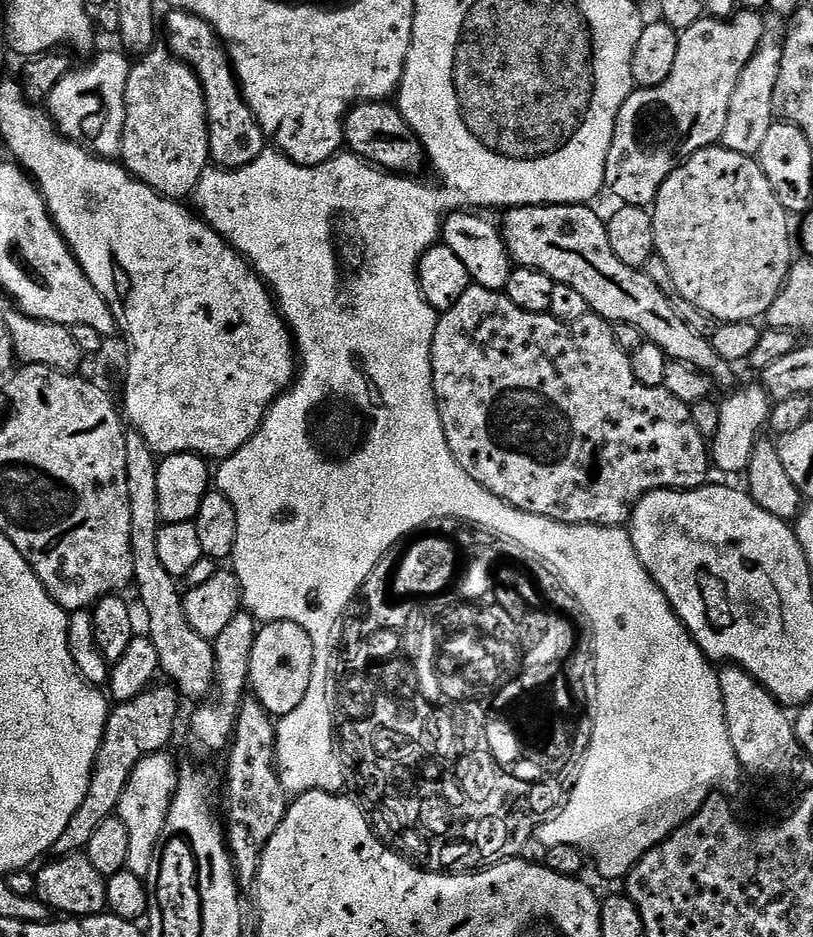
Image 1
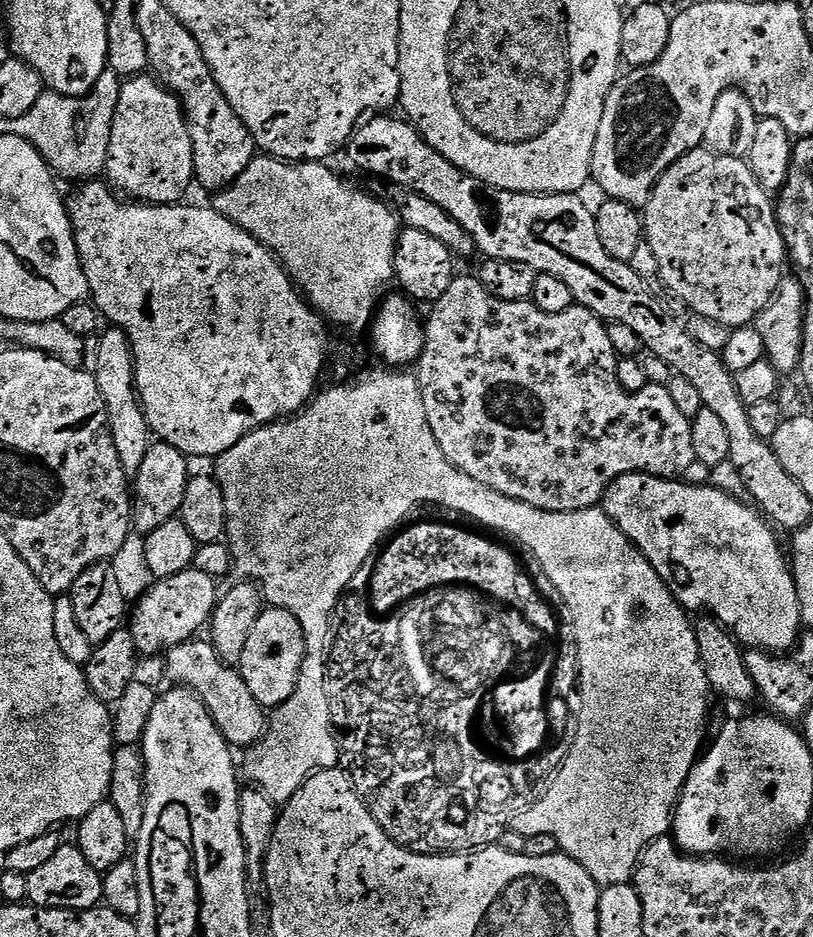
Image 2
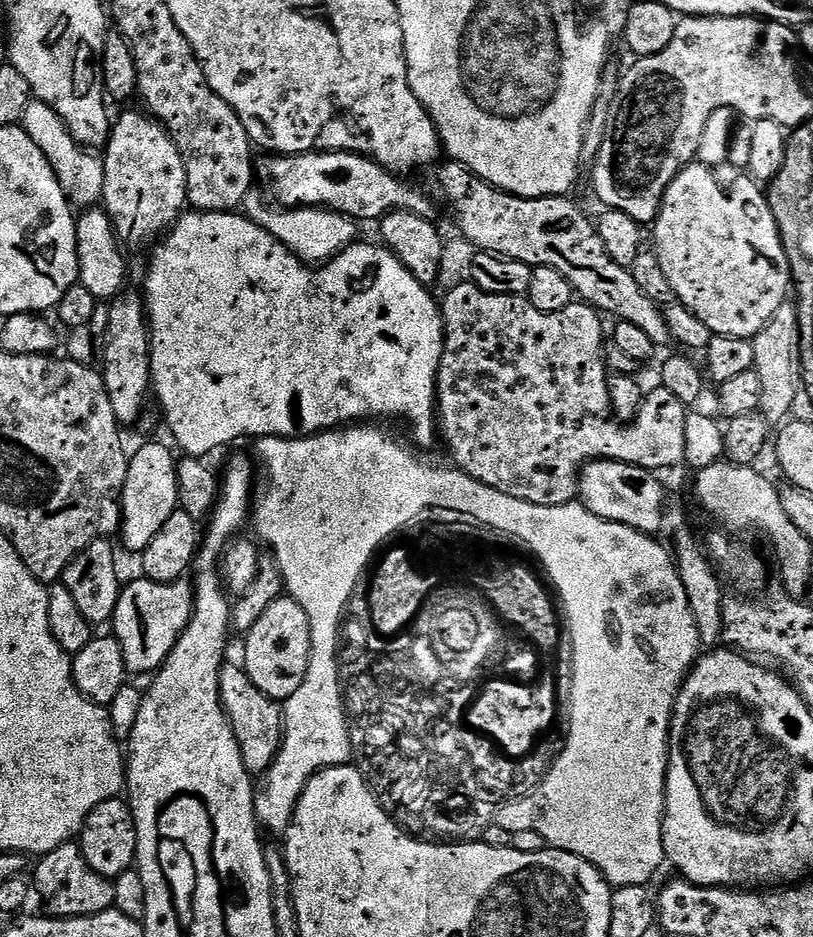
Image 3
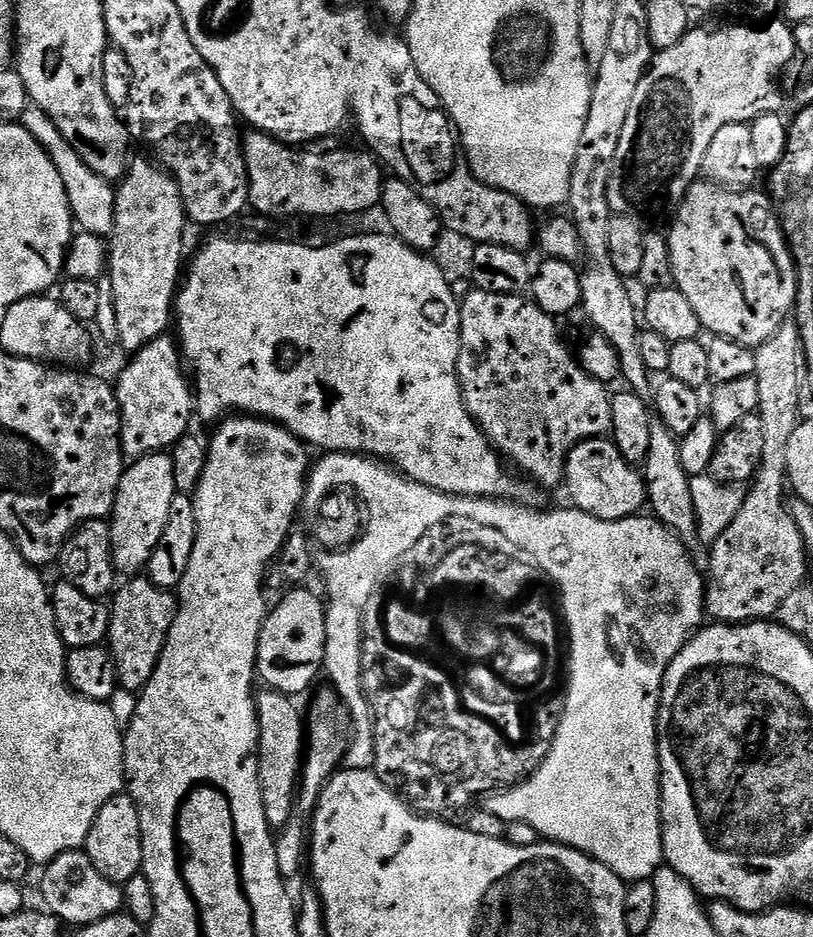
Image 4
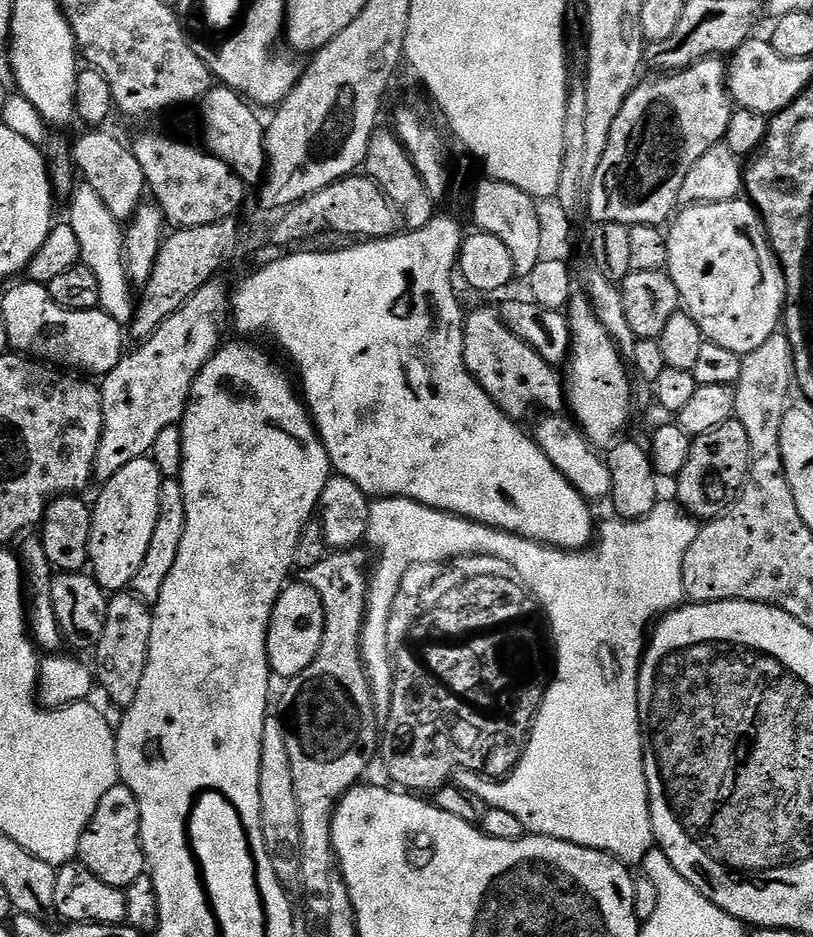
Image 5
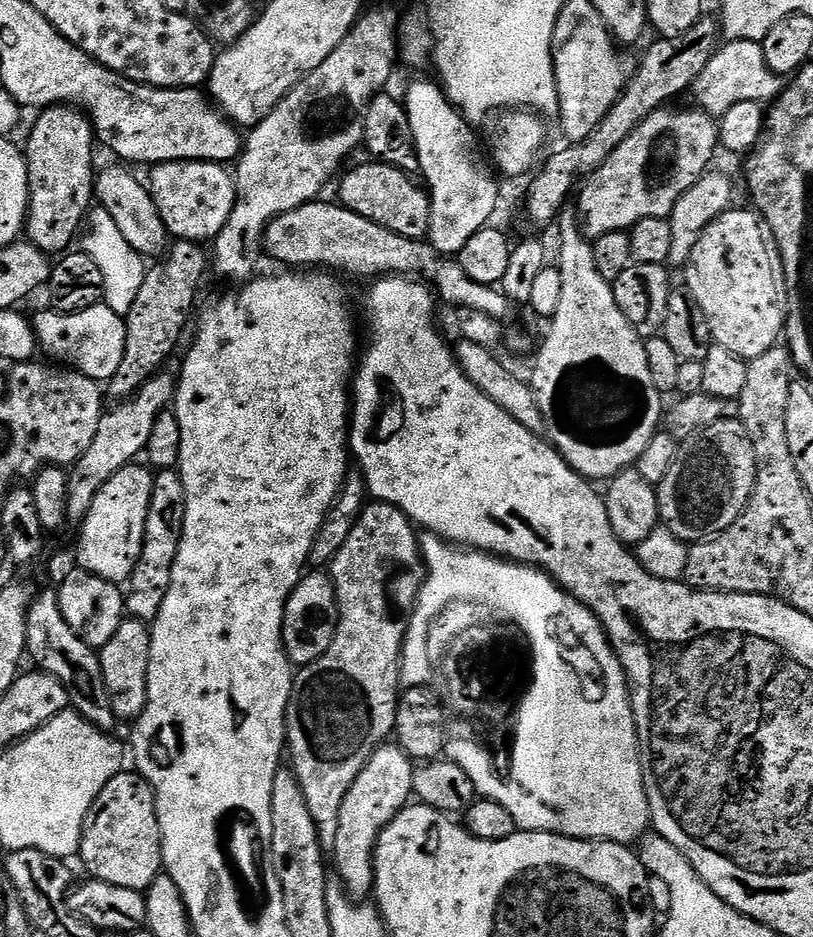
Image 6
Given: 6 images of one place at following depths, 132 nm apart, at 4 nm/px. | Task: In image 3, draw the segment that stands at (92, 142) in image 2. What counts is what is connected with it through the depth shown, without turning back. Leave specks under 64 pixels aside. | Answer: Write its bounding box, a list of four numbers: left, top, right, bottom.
[22,99,106,206]

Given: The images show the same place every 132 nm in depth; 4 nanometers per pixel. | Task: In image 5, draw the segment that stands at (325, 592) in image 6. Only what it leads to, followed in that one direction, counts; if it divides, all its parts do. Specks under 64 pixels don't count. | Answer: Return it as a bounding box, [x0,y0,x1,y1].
[268,582,324,678]

